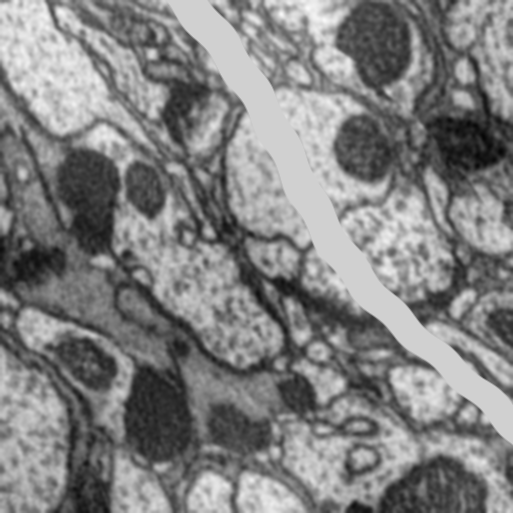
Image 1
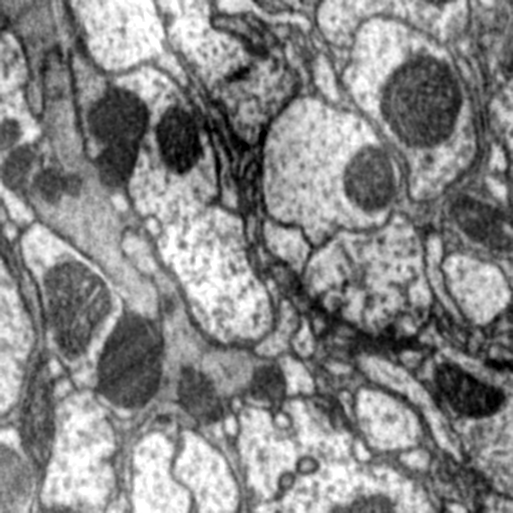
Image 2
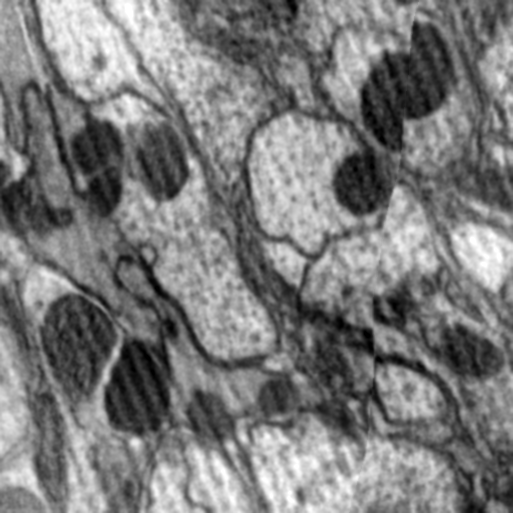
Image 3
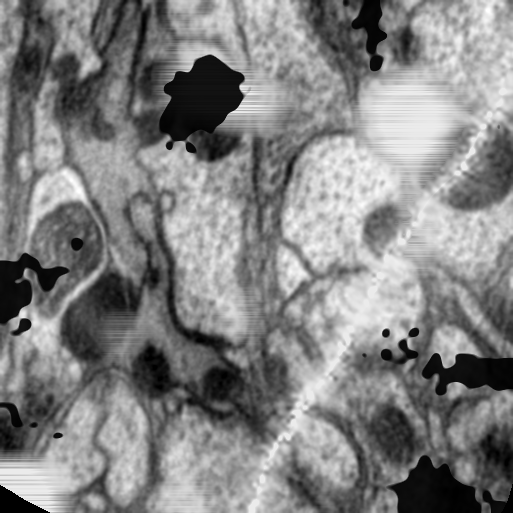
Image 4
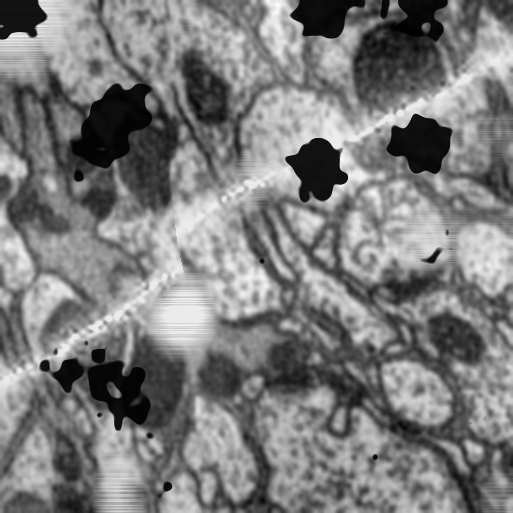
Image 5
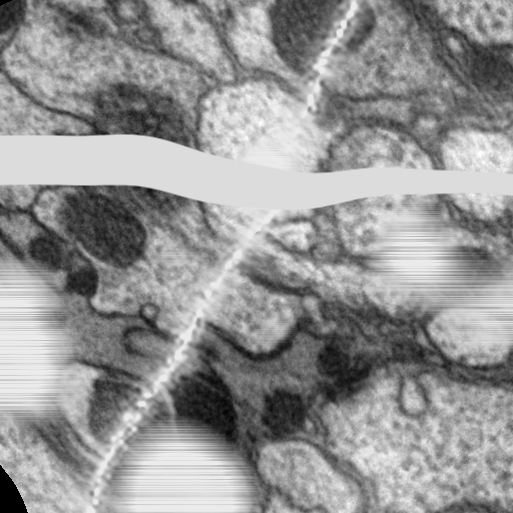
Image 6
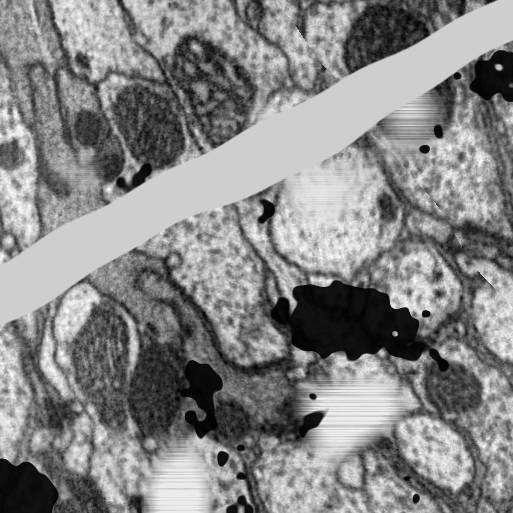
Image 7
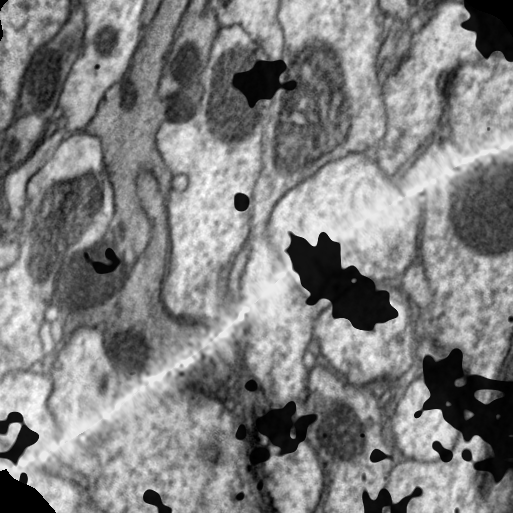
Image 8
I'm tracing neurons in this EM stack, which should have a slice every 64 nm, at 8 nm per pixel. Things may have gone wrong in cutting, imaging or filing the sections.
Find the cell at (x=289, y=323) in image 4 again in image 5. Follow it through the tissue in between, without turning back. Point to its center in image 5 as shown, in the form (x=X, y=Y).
(x=325, y=252)

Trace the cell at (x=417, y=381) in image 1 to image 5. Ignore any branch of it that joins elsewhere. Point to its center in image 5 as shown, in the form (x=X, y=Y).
(x=418, y=396)

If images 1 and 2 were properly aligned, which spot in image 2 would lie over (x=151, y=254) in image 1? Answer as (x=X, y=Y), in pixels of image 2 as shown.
(x=168, y=205)

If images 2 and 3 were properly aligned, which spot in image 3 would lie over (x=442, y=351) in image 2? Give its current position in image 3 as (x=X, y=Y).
(x=454, y=316)

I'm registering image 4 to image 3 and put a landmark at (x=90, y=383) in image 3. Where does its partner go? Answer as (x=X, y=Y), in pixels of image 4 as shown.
(x=59, y=292)

